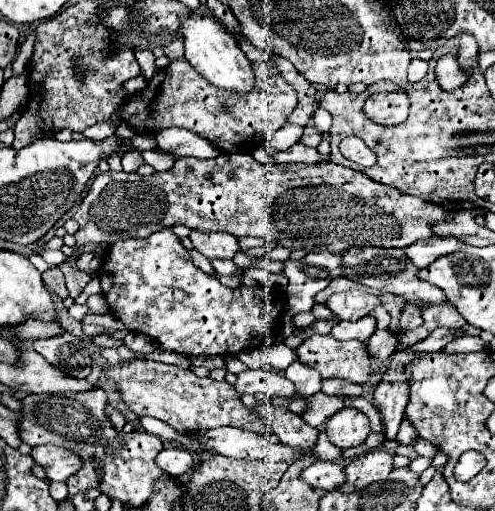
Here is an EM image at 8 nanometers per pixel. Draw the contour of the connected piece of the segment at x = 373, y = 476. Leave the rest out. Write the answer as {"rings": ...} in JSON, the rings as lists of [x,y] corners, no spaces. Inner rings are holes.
{"rings":[[[372,450],[362,456],[356,456],[346,468],[346,482],[338,486],[342,492],[352,492],[352,490],[362,490],[364,486],[388,478],[392,472],[392,454],[388,450]]]}

